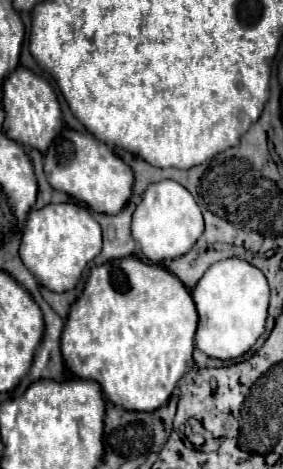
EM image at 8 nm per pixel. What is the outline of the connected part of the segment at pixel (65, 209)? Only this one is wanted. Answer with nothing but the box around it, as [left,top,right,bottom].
[19,201,101,293]

